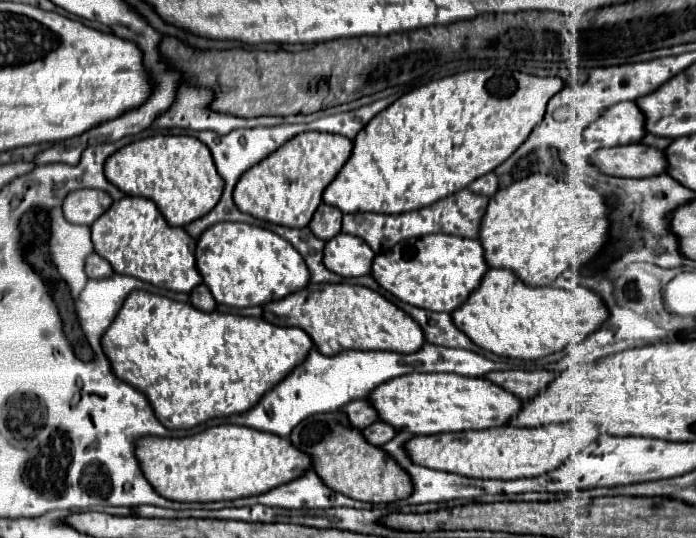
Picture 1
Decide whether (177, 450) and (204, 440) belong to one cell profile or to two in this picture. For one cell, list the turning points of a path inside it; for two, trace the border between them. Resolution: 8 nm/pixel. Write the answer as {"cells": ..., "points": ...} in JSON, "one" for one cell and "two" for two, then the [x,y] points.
{"cells":"one","points":[[185,442],[203,438]]}

